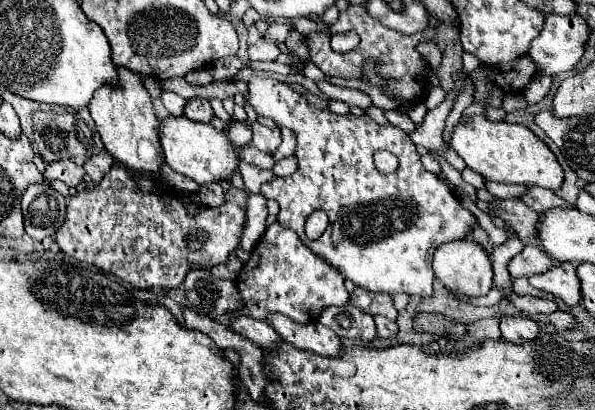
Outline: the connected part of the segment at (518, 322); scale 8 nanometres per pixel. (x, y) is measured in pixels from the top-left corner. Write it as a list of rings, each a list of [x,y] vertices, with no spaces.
[[[514,315],[500,317],[500,331],[502,331],[502,339],[512,343],[526,343],[540,335],[540,327],[536,321]]]

